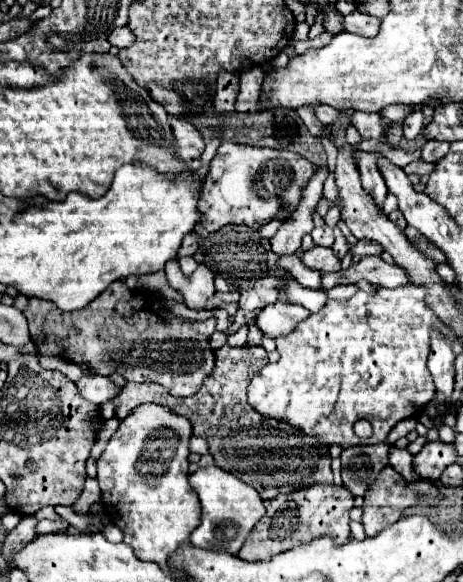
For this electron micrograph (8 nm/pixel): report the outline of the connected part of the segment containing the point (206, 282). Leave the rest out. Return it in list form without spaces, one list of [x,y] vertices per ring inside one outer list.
[[[177,258],[165,264],[169,284],[179,290],[185,298],[185,304],[193,310],[203,310],[205,302],[215,294],[213,288],[213,272],[207,266],[199,266],[191,276],[185,276],[179,268]]]

